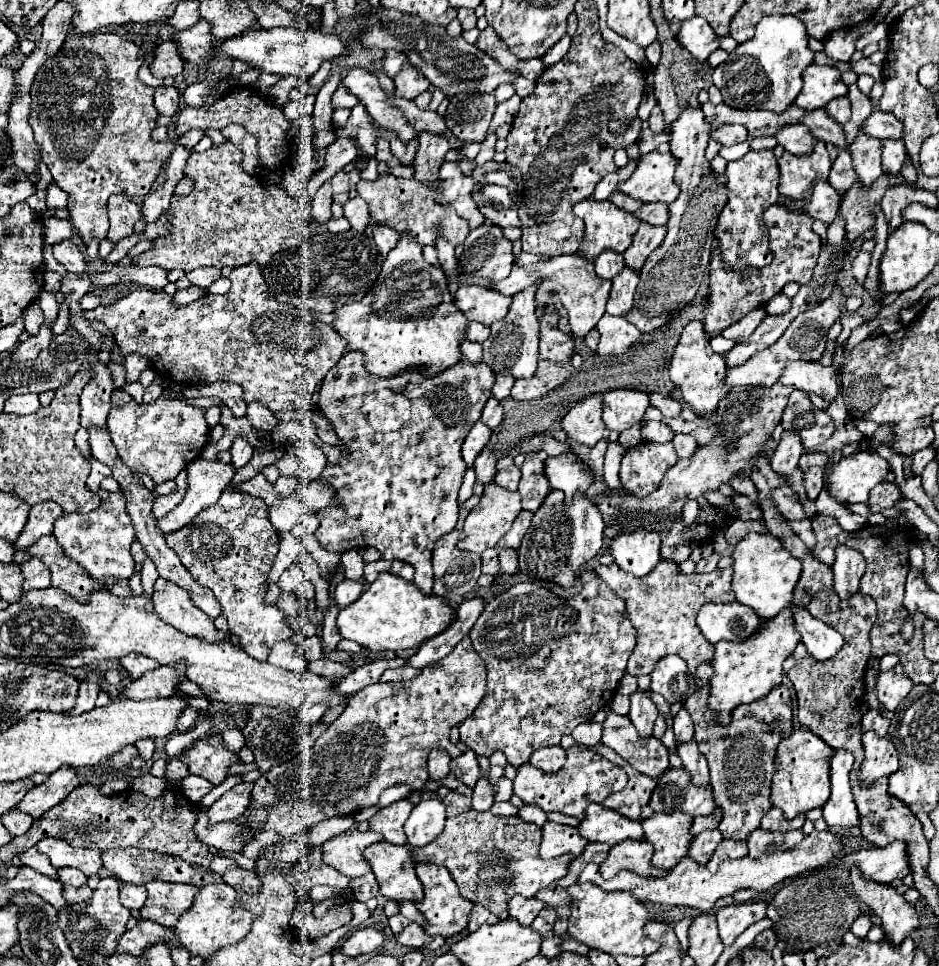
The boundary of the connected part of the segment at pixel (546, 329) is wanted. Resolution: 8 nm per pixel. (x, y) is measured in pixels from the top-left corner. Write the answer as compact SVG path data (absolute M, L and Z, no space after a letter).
M550 313L550 315L542 315L540 317L540 355L538 355L538 369L534 373L532 379L528 381L516 381L512 387L512 397L516 401L524 401L524 399L540 399L544 397L548 391L560 387L574 371L574 367L570 365L570 355L574 351L574 339L562 331L558 331L556 327L558 323L558 313Z

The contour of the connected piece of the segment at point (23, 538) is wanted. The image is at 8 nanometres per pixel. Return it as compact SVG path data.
M52 501L32 505L24 533L20 533L16 541L16 549L26 549L26 545L36 543L42 535L50 535L54 529L54 521L62 517L62 513L64 513L62 507Z

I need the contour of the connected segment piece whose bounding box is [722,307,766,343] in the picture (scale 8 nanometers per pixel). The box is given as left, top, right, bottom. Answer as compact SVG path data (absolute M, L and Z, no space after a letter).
M758 307L758 309L750 311L744 319L740 319L740 321L736 321L734 325L726 328L722 332L722 335L727 339L733 340L735 343L741 343L754 332L762 321L764 321L764 317L766 317L764 307Z

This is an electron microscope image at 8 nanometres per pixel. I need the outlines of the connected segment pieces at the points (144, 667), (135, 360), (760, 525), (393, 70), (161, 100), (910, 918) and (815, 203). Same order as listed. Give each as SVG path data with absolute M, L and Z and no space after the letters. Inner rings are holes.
M130 653L128 657L122 657L120 663L122 663L122 667L124 667L134 679L138 679L138 677L142 677L146 671L152 671L152 669L158 667L156 661L144 657L144 655L138 655L138 653Z
M128 355L124 359L124 369L126 369L126 383L132 383L132 381L138 381L138 375L148 367L148 361L140 355Z
M734 519L726 525L724 529L724 537L730 545L734 545L736 541L744 539L748 533L756 533L756 531L764 531L766 533L766 527L764 527L764 521L740 521L740 519Z
M388 49L384 53L384 59L382 59L382 67L384 71L388 73L388 77L394 77L398 75L398 71L402 69L402 51L394 51L394 49Z
M156 87L154 93L154 107L158 109L160 115L176 115L180 109L180 93L176 87Z
M858 869L850 871L850 879L854 895L882 919L882 929L890 945L900 947L900 943L918 927L918 915L914 907L908 905L892 885L874 885L864 881Z
M816 181L816 185L812 187L810 199L790 199L780 195L778 203L792 209L792 211L802 211L808 213L814 219L820 219L822 223L830 225L836 219L838 213L838 205L840 205L842 195L828 183L828 181Z

